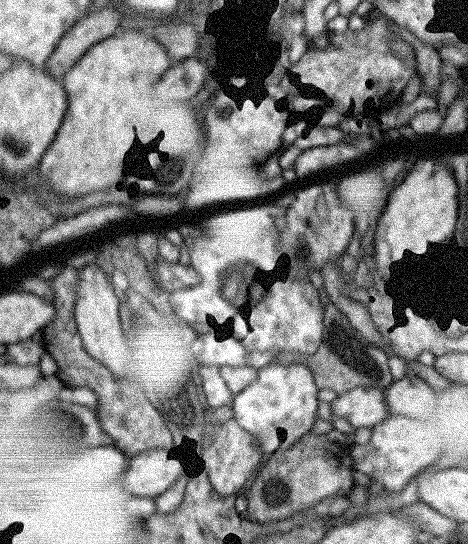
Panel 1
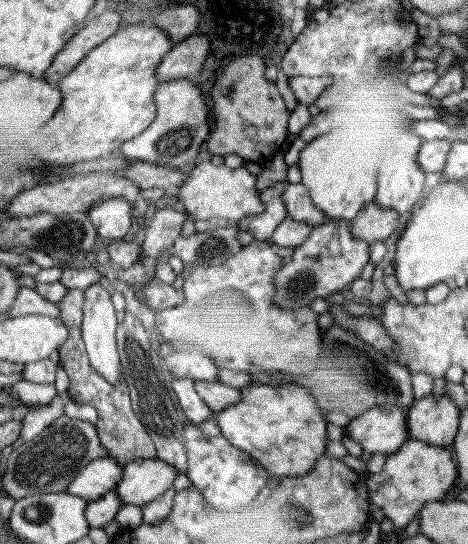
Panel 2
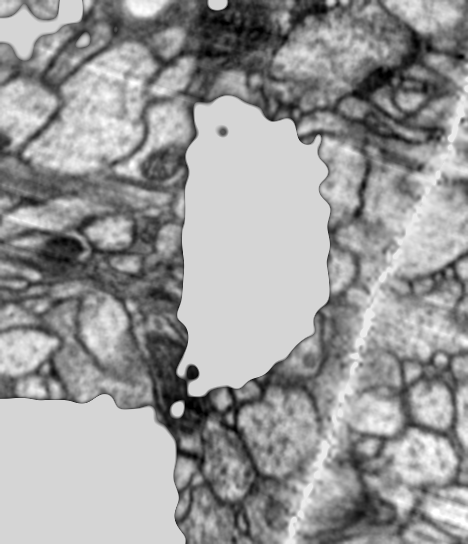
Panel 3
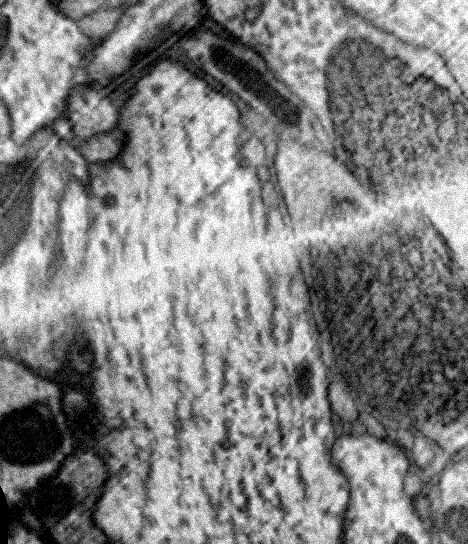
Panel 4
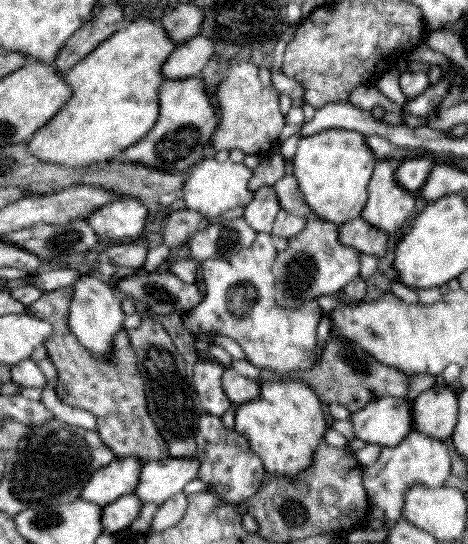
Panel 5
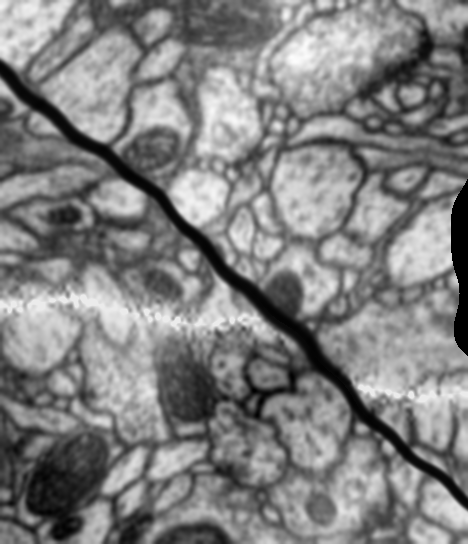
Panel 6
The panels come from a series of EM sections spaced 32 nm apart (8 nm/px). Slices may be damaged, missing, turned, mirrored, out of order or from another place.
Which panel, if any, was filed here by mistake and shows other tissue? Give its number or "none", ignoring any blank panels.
4

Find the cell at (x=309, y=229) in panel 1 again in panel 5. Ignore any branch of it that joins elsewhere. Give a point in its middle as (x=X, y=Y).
(x=317, y=263)

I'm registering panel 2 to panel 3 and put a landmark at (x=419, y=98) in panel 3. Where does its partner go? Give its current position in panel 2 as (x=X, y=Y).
(x=429, y=78)

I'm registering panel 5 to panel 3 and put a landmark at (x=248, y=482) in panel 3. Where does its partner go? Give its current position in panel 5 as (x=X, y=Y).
(x=257, y=480)

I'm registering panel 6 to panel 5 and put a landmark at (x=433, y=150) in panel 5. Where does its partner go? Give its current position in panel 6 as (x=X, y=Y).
(x=435, y=154)

